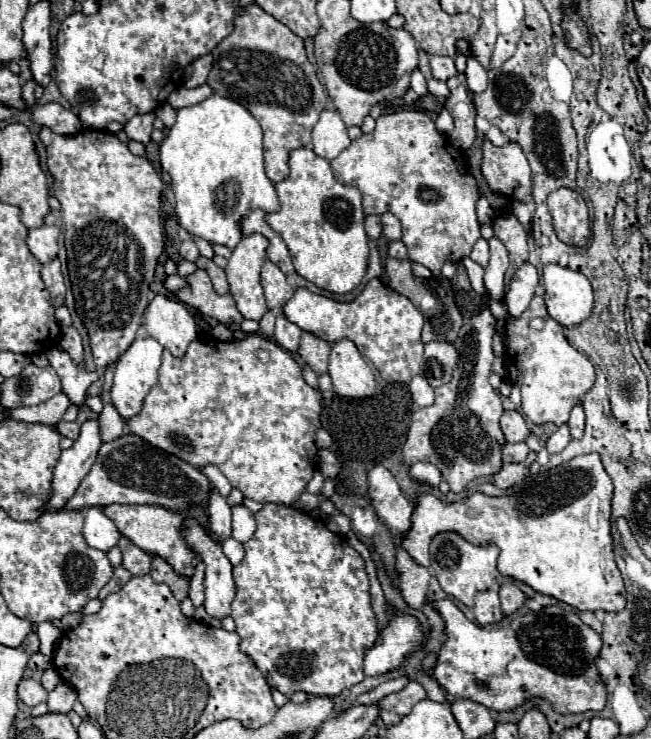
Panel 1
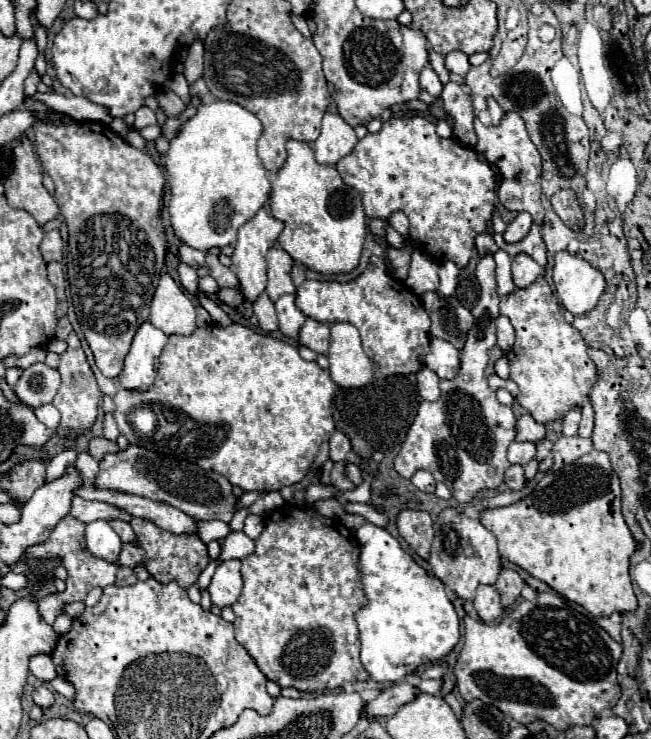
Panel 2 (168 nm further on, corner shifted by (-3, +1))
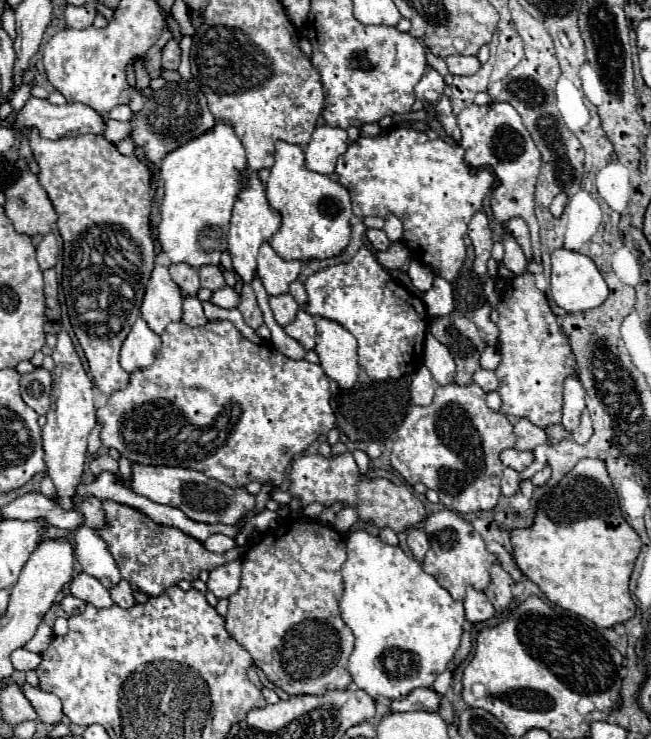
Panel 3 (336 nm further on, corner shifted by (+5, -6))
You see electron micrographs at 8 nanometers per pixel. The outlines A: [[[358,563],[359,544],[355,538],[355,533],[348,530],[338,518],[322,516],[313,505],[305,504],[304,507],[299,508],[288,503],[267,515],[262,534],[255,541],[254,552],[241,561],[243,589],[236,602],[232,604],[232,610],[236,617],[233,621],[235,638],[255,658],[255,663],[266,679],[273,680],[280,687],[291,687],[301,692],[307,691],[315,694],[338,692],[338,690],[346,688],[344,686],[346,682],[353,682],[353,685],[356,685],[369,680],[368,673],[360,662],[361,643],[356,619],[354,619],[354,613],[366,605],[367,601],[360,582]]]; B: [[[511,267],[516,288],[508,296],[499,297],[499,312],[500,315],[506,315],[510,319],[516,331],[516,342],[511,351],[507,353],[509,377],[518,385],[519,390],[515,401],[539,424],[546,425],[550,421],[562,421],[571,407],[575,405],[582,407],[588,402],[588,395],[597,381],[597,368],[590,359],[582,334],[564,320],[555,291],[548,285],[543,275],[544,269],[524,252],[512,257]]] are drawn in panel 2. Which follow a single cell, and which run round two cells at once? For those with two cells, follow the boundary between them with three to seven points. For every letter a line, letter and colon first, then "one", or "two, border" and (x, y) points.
A: one
B: two, border (542, 275), (528, 286), (516, 287)

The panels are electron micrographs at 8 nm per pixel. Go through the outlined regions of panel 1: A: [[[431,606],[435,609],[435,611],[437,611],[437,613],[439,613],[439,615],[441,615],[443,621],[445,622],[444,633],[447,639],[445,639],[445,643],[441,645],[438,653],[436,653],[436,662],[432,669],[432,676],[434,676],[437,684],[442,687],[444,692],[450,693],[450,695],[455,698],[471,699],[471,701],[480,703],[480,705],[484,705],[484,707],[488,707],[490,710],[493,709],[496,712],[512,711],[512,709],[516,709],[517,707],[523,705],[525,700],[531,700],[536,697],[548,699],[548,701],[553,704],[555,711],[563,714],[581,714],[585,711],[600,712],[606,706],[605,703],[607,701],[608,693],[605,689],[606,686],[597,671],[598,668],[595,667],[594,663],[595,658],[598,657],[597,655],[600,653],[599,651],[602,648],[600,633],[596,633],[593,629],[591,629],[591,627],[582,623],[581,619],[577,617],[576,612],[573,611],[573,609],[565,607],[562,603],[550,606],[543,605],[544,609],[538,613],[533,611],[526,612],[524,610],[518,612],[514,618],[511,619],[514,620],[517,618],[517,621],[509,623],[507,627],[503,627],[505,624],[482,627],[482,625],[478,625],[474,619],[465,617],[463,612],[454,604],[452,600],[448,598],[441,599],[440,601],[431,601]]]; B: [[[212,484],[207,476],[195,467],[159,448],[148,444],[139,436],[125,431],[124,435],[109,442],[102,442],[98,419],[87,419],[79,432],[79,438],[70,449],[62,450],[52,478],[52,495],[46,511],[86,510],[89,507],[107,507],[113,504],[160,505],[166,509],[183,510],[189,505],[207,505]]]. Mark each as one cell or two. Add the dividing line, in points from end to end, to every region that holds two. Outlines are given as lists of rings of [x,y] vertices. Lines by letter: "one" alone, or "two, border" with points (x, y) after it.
A: one
B: two, border (102, 442), (95, 460), (78, 483), (78, 487), (61, 507), (62, 509)

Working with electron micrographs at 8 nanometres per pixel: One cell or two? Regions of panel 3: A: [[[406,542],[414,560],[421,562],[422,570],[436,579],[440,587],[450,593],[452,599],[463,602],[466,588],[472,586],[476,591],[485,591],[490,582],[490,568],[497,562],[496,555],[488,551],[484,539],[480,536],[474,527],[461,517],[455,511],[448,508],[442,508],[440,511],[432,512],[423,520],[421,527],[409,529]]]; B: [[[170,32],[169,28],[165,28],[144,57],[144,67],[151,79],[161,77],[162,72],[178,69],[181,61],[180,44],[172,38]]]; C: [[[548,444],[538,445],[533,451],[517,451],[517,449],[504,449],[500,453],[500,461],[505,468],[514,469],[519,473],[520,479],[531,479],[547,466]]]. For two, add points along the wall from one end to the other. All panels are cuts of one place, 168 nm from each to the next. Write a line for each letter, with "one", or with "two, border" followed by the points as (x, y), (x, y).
A: two, border (421, 526), (429, 544), (422, 561)
B: two, border (172, 38), (161, 51), (160, 69), (162, 71)
C: two, border (533, 451), (532, 462), (519, 474)

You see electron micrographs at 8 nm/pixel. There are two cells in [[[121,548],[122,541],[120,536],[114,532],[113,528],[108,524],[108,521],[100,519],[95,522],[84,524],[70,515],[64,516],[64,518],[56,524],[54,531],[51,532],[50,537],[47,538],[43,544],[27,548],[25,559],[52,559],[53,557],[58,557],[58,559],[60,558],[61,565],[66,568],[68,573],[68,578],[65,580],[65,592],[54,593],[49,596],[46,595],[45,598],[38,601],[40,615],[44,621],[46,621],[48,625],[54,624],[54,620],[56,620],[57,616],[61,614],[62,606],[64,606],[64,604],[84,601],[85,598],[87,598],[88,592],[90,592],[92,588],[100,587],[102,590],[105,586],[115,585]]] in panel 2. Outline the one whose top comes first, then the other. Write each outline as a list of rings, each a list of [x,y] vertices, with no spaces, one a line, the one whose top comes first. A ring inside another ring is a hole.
[[[70,515],[64,516],[56,524],[54,531],[51,532],[50,537],[43,544],[27,548],[25,554],[25,559],[52,559],[53,557],[60,558],[61,565],[67,570],[68,578],[65,580],[65,592],[46,595],[45,598],[38,601],[40,615],[48,625],[54,624],[54,620],[61,614],[64,604],[84,601],[92,588],[100,587],[102,590],[105,586],[115,585],[118,570],[118,565],[106,562],[106,560],[102,560],[88,552],[85,543],[85,524]]]
[[[100,519],[85,524],[85,543],[93,556],[119,565],[122,541],[108,521]]]

